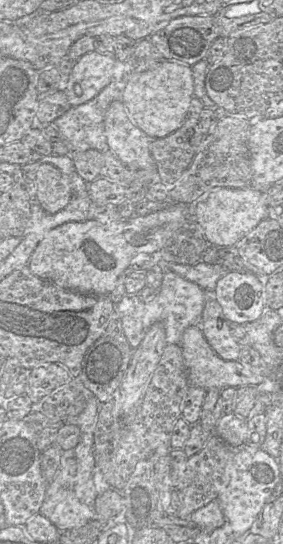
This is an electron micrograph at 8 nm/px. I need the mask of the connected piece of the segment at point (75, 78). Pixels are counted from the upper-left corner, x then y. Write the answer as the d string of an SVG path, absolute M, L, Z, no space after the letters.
M91 51L75 61L64 90L71 107L93 99L113 79L116 58Z

